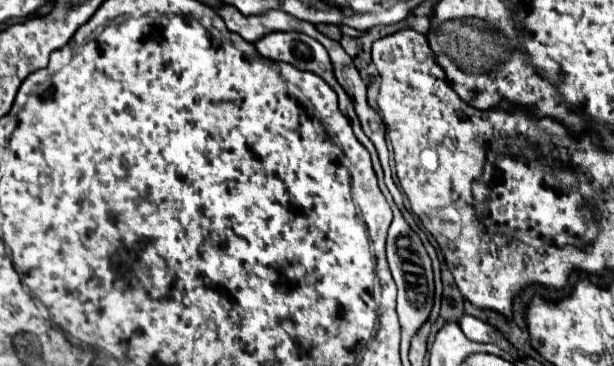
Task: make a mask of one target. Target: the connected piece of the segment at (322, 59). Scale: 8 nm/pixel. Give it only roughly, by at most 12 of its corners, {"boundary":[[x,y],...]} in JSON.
{"boundary":[[275,31],[255,41],[265,59],[311,71],[337,93],[355,137],[377,159],[353,101],[333,75],[321,43],[299,31]]}

